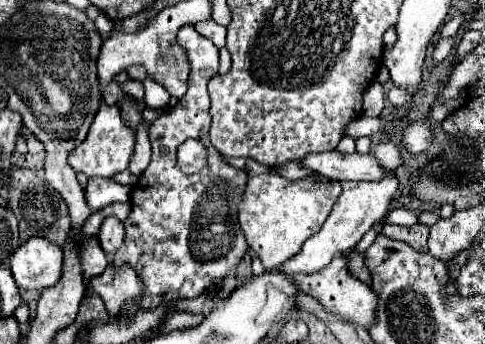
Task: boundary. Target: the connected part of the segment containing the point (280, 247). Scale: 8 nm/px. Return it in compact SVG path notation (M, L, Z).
M274 173L250 175L244 199L238 205L238 215L246 241L256 251L266 271L274 271L282 263L292 259L300 251L302 243L310 235L318 233L318 229L322 229L340 193L340 183L332 183L322 175L308 175L296 181L284 179Z

